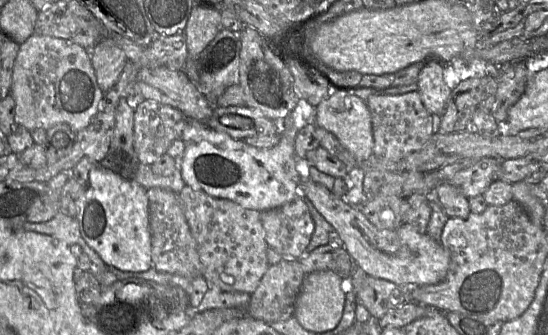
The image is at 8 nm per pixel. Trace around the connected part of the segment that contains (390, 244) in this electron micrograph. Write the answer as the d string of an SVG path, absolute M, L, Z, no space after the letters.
M309 177L302 180L303 198L306 197L316 210L338 232L343 247L350 254L355 265L371 277L390 281L402 289L442 282L449 270L450 257L440 242L426 232L419 232L411 225L401 225L398 229L379 229L361 212L336 197L324 186Z

